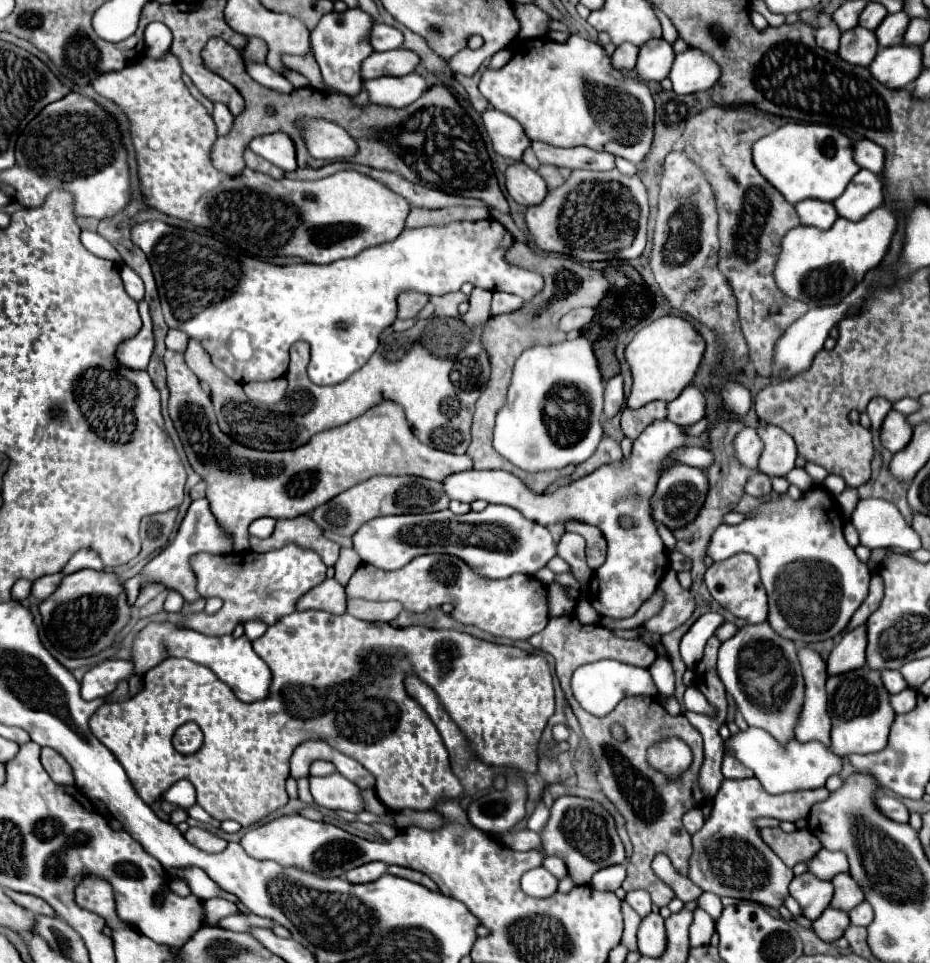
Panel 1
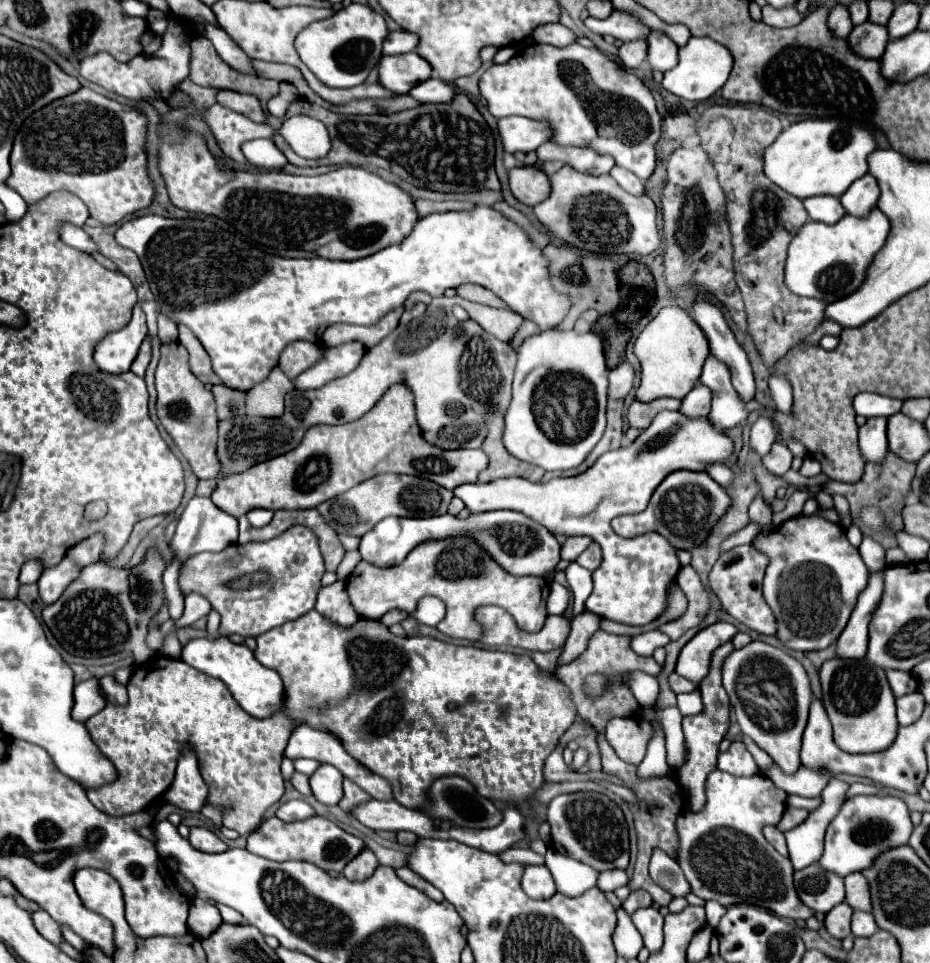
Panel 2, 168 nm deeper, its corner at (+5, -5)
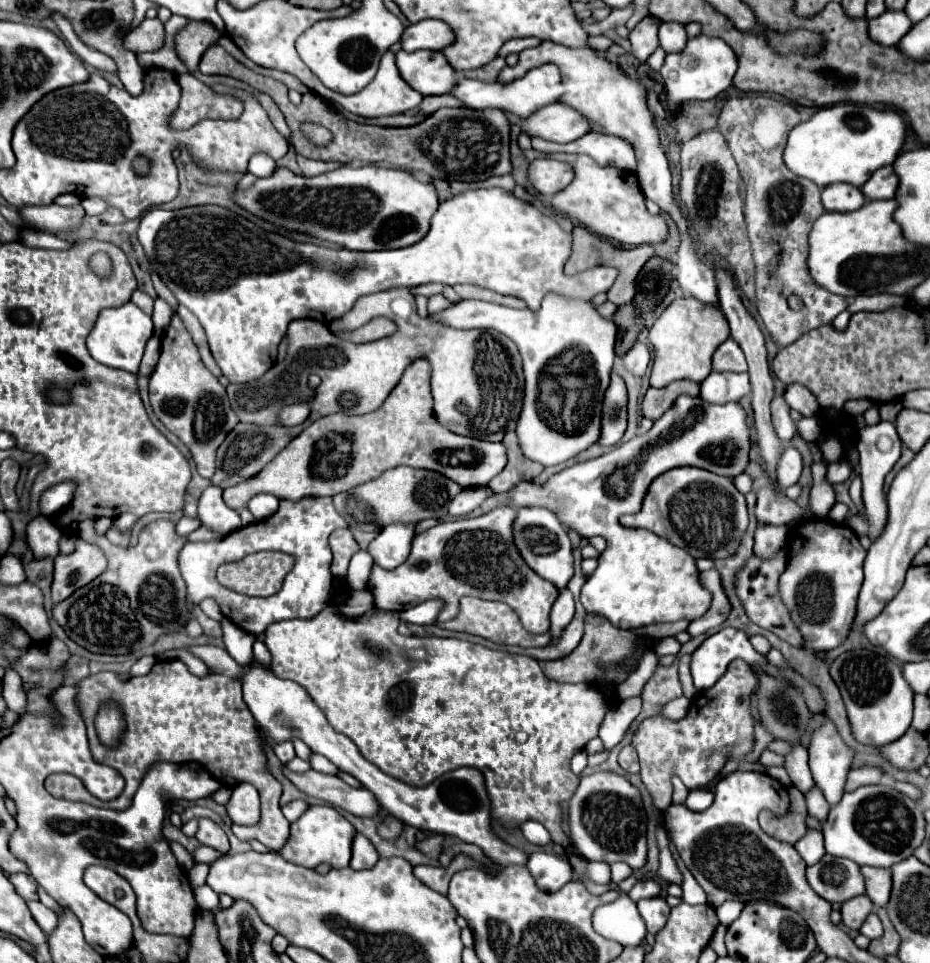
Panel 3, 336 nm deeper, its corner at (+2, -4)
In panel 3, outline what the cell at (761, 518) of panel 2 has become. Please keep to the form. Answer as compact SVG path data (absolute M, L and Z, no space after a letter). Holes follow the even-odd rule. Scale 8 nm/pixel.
M757 523L755 529L755 553L759 557L771 557L775 551L783 549L787 539L787 525L767 525Z

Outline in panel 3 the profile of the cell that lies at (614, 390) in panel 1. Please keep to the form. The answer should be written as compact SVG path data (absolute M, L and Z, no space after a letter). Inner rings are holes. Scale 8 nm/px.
M635 343L635 347L623 357L623 363L625 363L625 369L637 377L645 375L647 371L647 365L649 365L649 349L645 343Z

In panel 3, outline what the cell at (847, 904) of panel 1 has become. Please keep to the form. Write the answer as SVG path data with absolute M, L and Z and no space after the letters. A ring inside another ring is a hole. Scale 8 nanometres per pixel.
M861 867L865 877L865 895L873 901L875 909L885 907L891 891L891 871L877 867Z

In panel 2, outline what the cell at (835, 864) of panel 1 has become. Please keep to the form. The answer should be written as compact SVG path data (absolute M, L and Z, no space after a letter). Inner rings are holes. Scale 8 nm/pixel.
M852 796L842 804L840 812L826 830L826 844L820 866L832 872L840 872L840 876L866 870L882 852L908 844L910 834L912 820L904 800L894 796Z

